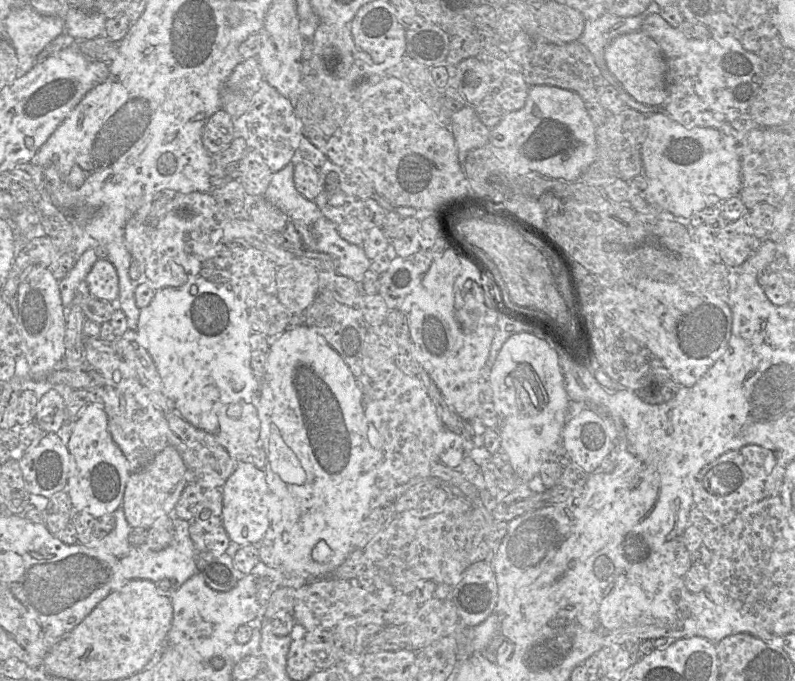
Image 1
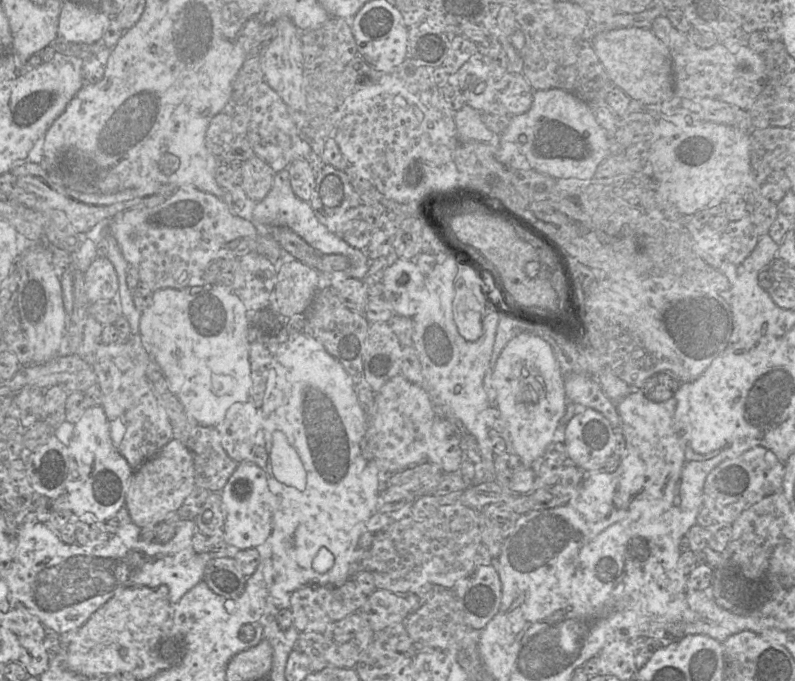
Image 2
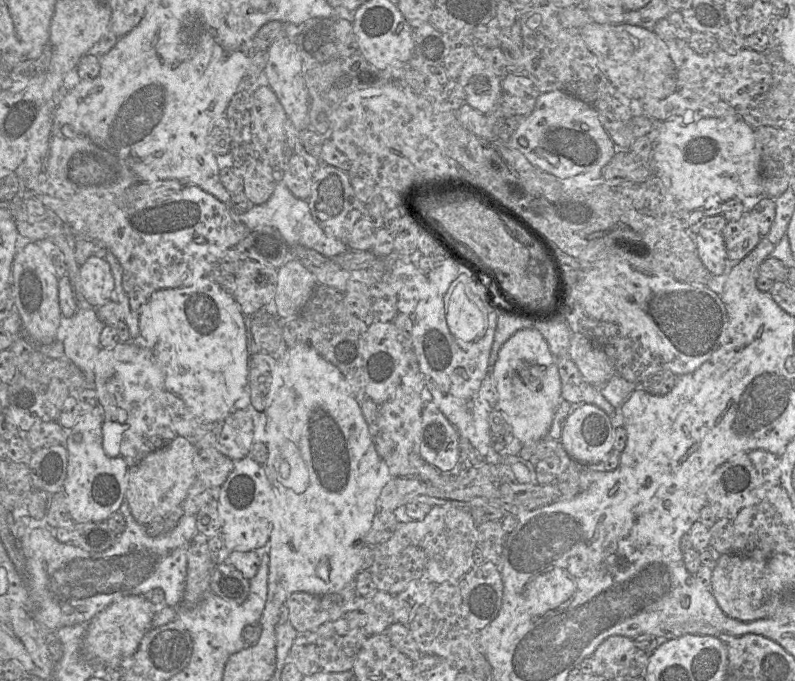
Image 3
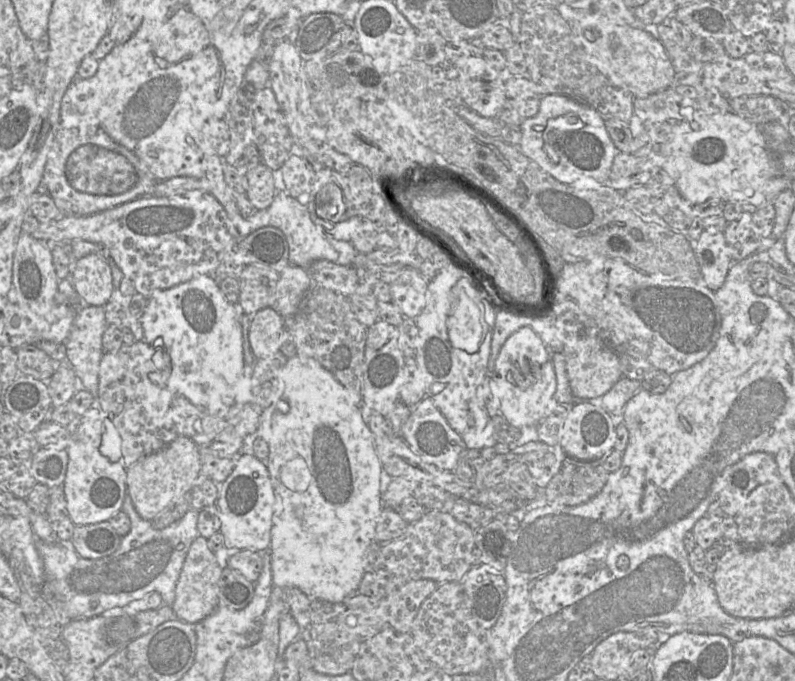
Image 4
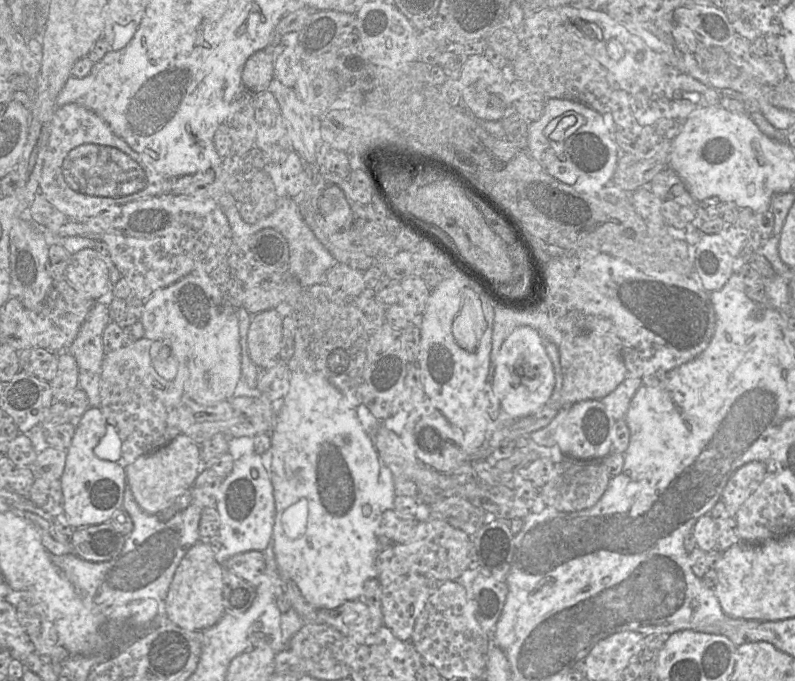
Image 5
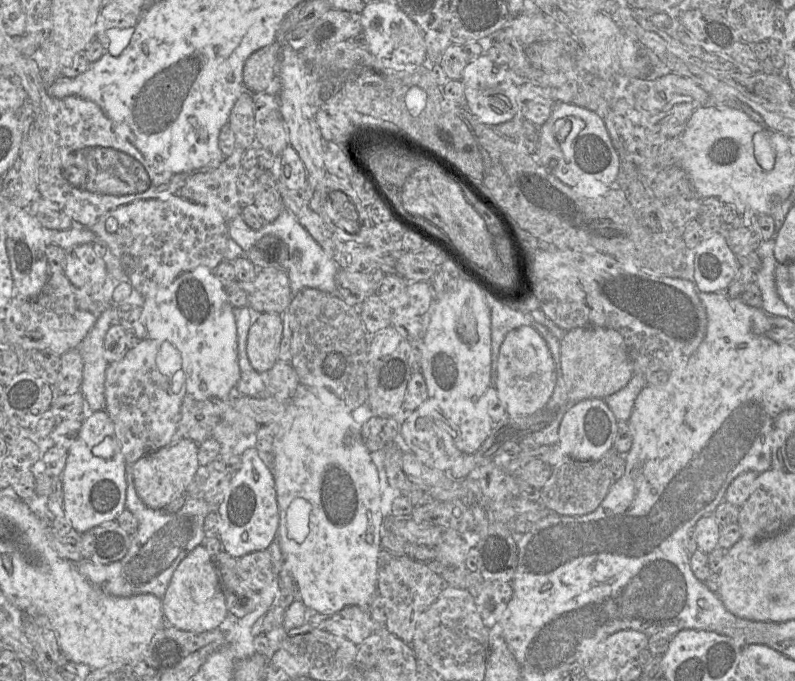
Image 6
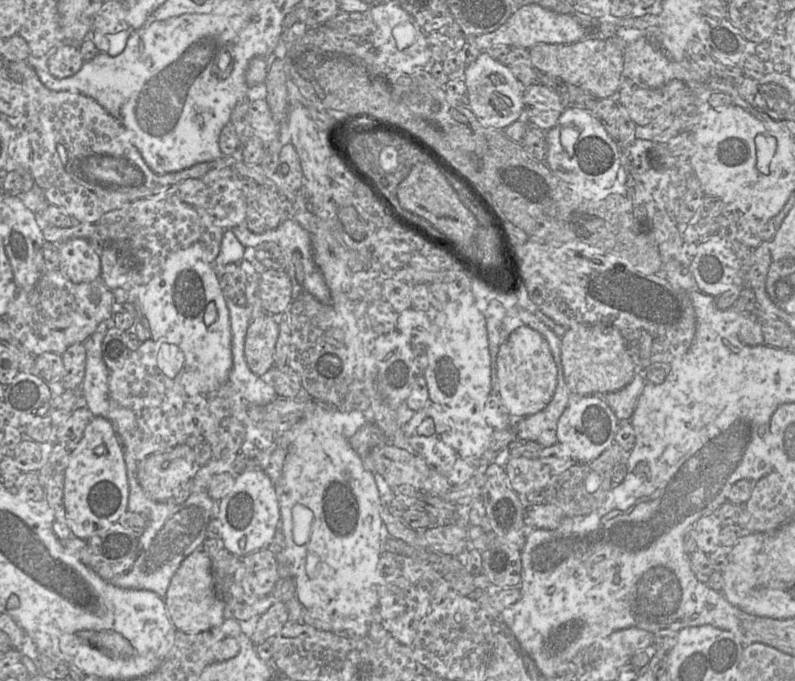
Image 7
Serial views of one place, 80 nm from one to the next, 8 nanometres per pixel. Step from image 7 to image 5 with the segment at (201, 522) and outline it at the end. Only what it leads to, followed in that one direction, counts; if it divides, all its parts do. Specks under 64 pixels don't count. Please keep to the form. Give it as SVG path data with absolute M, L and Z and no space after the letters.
M126 474L122 509L130 516L133 529L126 537L122 550L114 558L90 562L74 553L51 556L54 565L73 584L83 600L96 609L123 606L144 598L154 598L162 604L181 559L200 540L200 506L191 503L169 520L144 512L132 494Z

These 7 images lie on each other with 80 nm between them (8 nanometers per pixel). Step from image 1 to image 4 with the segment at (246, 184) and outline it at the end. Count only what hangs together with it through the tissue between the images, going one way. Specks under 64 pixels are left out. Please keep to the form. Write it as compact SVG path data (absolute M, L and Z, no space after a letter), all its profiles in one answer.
M259 163L248 171L246 178L246 196L255 209L263 210L269 207L276 195L272 170Z

